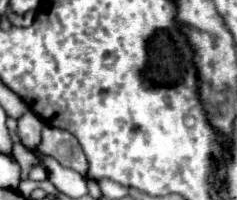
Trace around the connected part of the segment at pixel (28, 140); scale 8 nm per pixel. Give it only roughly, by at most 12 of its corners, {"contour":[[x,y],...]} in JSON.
{"contour":[[32,111],[18,119],[16,133],[24,147],[34,149],[44,121]]}

